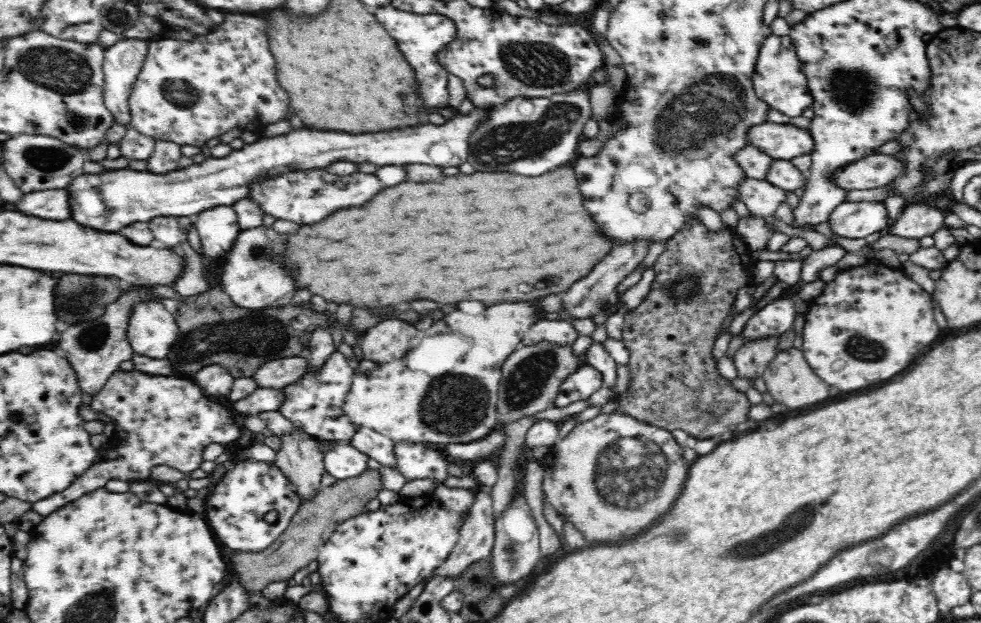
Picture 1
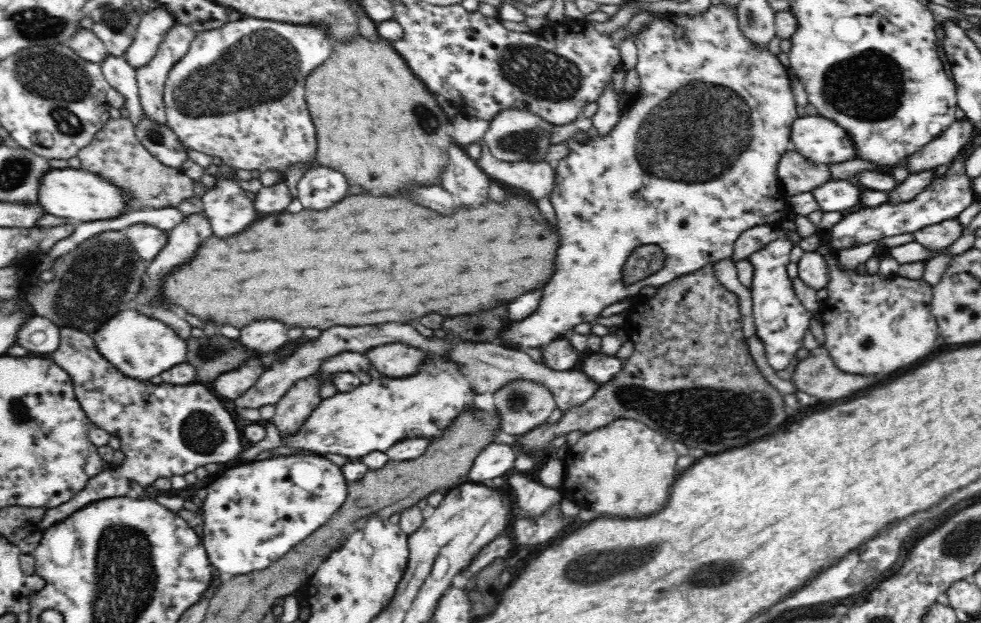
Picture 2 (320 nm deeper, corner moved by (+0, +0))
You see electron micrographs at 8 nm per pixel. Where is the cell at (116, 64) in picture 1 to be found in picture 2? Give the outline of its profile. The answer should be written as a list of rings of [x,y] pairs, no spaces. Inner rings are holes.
[[[165,8],[141,13],[134,40],[122,54],[124,60],[135,69],[146,66],[156,56],[166,32],[174,24],[173,16]]]

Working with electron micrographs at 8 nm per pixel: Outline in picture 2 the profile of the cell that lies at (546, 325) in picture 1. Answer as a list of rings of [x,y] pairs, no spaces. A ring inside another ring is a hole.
[[[568,336],[558,337],[540,349],[542,350],[543,364],[558,371],[577,369],[578,363],[584,356],[584,354],[578,353],[578,349],[570,343]]]

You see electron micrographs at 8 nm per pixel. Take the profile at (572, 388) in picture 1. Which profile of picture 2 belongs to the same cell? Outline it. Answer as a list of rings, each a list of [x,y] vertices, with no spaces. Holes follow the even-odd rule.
[[[588,353],[584,355],[577,366],[588,381],[598,387],[604,386],[616,377],[620,372],[621,359],[616,355],[600,353]]]

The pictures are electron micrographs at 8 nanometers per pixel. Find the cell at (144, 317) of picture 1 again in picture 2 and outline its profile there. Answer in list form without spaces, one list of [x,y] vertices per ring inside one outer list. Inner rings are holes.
[[[122,310],[94,333],[98,351],[123,374],[139,380],[151,380],[171,366],[186,360],[186,342],[164,322],[148,318],[138,310]]]

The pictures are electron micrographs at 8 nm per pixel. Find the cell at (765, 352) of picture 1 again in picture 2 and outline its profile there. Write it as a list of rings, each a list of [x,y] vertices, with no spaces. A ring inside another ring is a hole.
[[[776,240],[764,249],[760,248],[758,252],[750,254],[748,258],[754,267],[750,290],[755,334],[764,346],[768,364],[776,373],[788,368],[794,354],[803,347],[804,334],[812,318],[812,314],[798,301],[791,287],[791,279],[786,273],[786,266],[790,264],[789,257],[794,248],[790,240]]]

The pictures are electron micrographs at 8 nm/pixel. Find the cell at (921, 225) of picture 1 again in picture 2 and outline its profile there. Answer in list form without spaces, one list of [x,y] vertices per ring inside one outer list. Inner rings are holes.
[[[946,219],[913,232],[914,239],[931,250],[943,251],[962,236],[964,226],[958,219]]]

